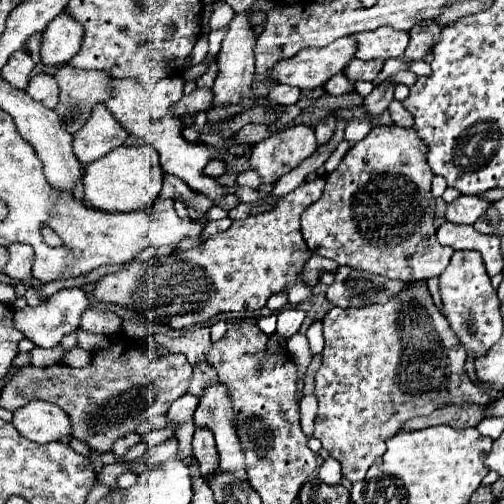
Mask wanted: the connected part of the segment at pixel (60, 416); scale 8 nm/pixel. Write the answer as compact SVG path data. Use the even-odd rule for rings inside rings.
M32 400L18 408L12 424L24 438L38 444L56 442L70 434L70 420L64 410L44 400Z

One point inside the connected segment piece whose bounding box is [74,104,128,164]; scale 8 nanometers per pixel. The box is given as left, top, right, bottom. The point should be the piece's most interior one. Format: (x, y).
(101, 133)

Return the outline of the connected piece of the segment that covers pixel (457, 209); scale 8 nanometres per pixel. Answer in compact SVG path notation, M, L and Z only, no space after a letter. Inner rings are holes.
M458 196L454 202L446 204L446 220L454 224L474 224L488 206L490 202L478 196Z

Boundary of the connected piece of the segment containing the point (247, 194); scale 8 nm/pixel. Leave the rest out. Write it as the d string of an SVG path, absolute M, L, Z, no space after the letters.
M238 188L234 194L238 196L238 202L242 202L242 204L250 204L250 202L256 202L258 198L262 198L262 194L258 194L258 190L252 190L252 188Z

